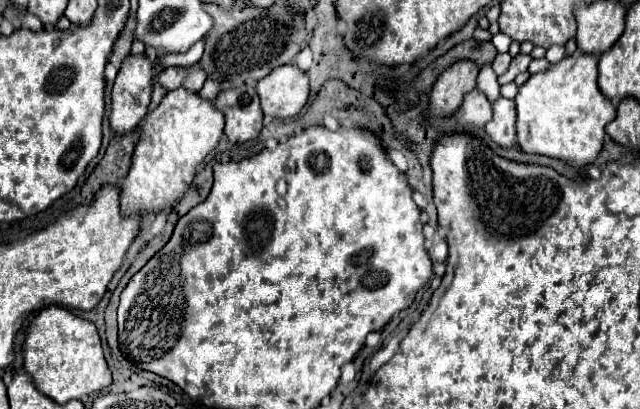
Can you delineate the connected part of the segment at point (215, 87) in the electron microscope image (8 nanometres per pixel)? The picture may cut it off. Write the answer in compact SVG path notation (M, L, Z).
M207 80L205 86L197 92L197 96L203 98L203 100L213 100L217 96L217 92L219 92L219 84L213 82L213 80Z

